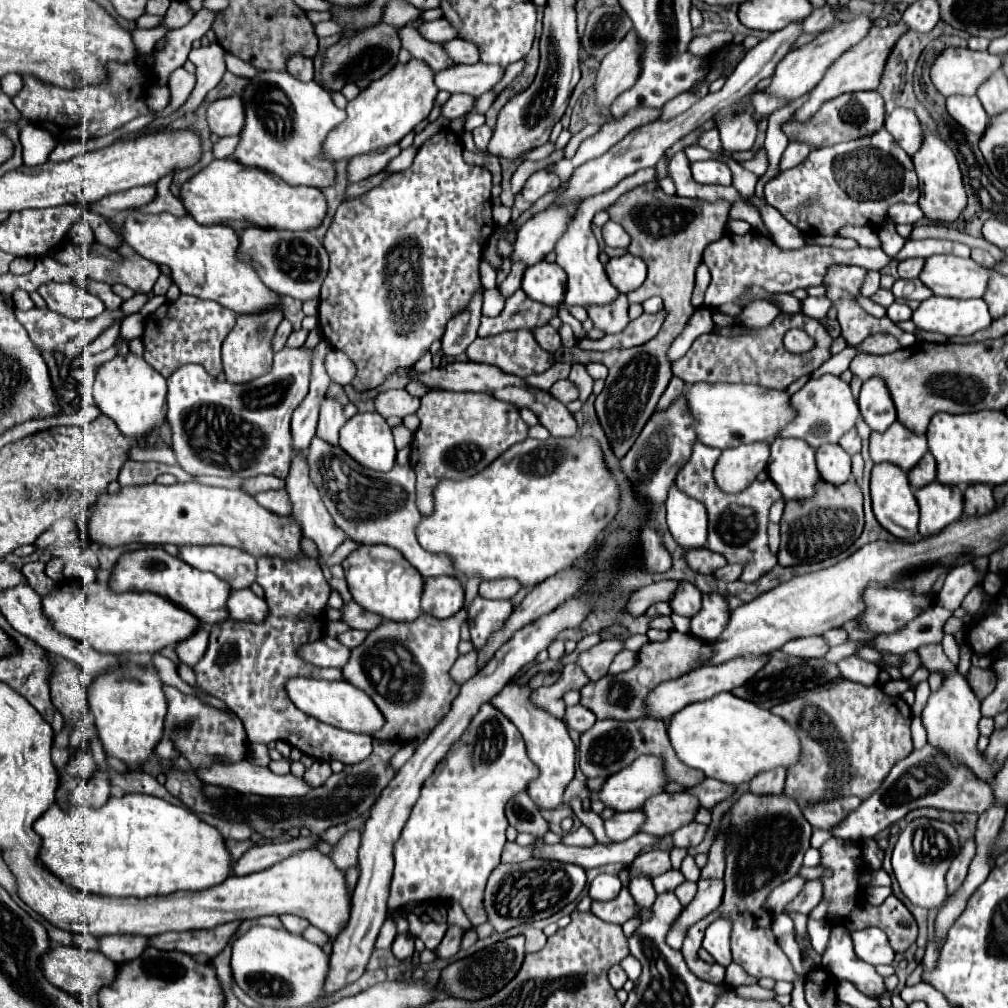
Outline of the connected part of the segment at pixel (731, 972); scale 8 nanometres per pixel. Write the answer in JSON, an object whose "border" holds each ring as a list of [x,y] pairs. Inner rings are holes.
{"border":[[[731,963],[731,965],[727,967],[727,977],[725,977],[725,983],[727,983],[729,987],[755,985],[755,983],[757,983],[757,979],[755,979],[755,977],[751,977],[751,975],[747,975],[747,973],[743,971],[743,967],[739,967],[737,963]]]}

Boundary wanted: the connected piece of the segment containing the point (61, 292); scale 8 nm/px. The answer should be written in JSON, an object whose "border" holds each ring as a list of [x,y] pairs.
{"border":[[[51,283],[39,287],[39,295],[45,299],[51,311],[57,311],[69,319],[93,319],[105,311],[105,305],[99,297],[91,295],[75,283]]]}

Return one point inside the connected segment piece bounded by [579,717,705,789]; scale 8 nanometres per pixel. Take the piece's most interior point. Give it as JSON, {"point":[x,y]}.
{"point":[609,746]}

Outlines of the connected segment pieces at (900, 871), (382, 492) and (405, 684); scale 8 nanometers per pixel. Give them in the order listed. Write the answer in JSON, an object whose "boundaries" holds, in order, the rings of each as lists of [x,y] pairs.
{"boundaries":[[[[913,819],[899,835],[899,841],[893,849],[893,871],[899,881],[903,895],[917,907],[937,909],[947,899],[945,873],[959,853],[959,839],[955,829],[949,823],[933,819]]],[[[319,437],[311,441],[307,461],[311,467],[311,479],[319,487],[327,511],[331,513],[335,525],[343,529],[349,539],[357,541],[359,545],[383,543],[399,549],[425,579],[439,575],[459,577],[459,571],[447,555],[429,553],[417,541],[415,529],[423,517],[415,505],[415,471],[411,471],[409,465],[395,465],[387,475],[369,471],[353,461],[341,447],[323,443]]],[[[461,609],[457,615],[453,615],[449,619],[437,619],[427,613],[419,615],[419,619],[411,621],[411,623],[395,623],[395,621],[385,619],[375,631],[371,631],[367,635],[367,639],[361,647],[355,647],[351,651],[349,663],[343,667],[345,679],[349,683],[353,683],[355,687],[359,687],[361,691],[365,691],[387,719],[383,729],[379,733],[375,733],[377,739],[383,739],[383,741],[403,739],[403,743],[415,741],[421,735],[429,733],[439,723],[439,719],[451,709],[451,701],[457,697],[459,685],[449,677],[449,669],[453,667],[455,659],[459,657],[459,651],[457,651],[459,627],[465,623],[465,619],[467,619],[465,609]]]]}

